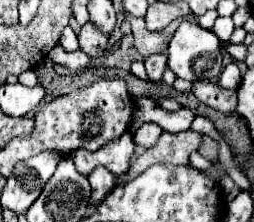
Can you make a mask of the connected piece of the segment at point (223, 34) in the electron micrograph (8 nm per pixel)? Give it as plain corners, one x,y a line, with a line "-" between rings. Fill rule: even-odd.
219,16
219,18
215,20
213,32
217,34
217,38
219,38
221,42
227,42
227,40
231,38
233,30
235,30
235,26
233,26
233,20
231,20
231,18
221,18
221,16

